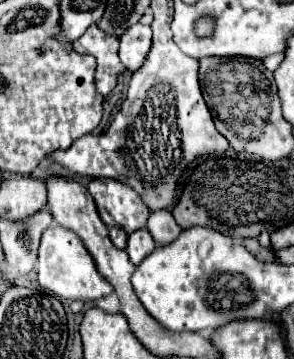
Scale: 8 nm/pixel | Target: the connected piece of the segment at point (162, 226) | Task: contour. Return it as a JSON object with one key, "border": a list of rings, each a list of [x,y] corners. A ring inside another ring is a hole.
{"border":[[[155,211],[149,215],[149,223],[147,223],[147,229],[149,233],[153,235],[155,243],[157,245],[169,245],[173,243],[179,233],[181,233],[181,227],[177,225],[177,221],[173,219],[171,211]]]}

